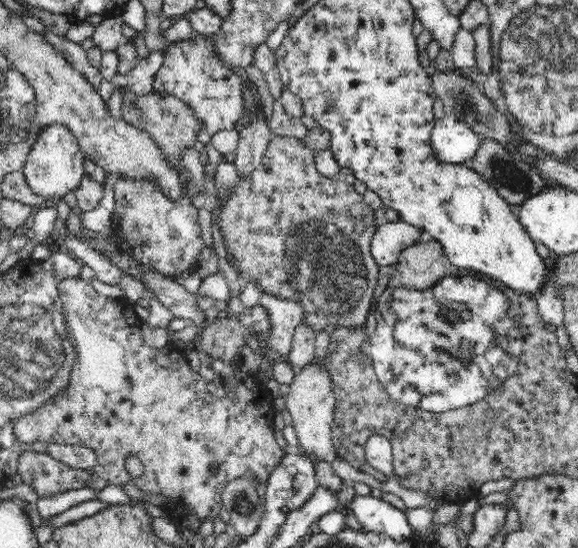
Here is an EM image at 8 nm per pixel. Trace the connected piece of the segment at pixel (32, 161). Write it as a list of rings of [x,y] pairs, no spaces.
[[[55,124],[47,127],[44,134],[35,142],[31,154],[24,162],[23,175],[29,185],[29,189],[37,196],[45,199],[61,199],[69,192],[75,192],[82,184],[84,170],[84,155],[81,153],[77,139],[73,137],[68,127]]]

